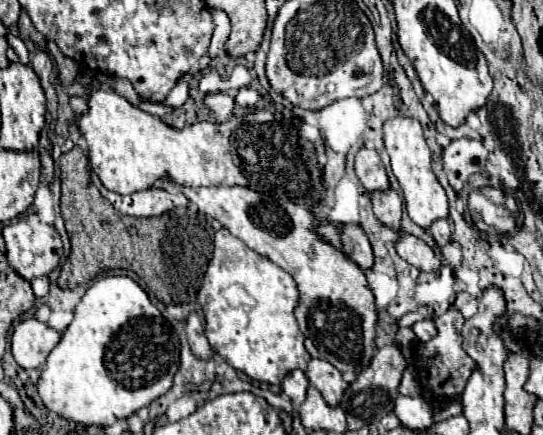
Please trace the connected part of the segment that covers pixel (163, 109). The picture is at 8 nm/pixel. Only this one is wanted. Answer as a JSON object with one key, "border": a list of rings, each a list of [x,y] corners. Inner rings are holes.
{"border":[[[140,99],[139,101],[138,108],[140,108],[141,110],[145,112],[148,112],[152,115],[156,115],[159,117],[162,117],[165,114],[172,111],[171,107],[164,106],[162,104],[146,102],[146,101],[143,101],[142,99]]]}

